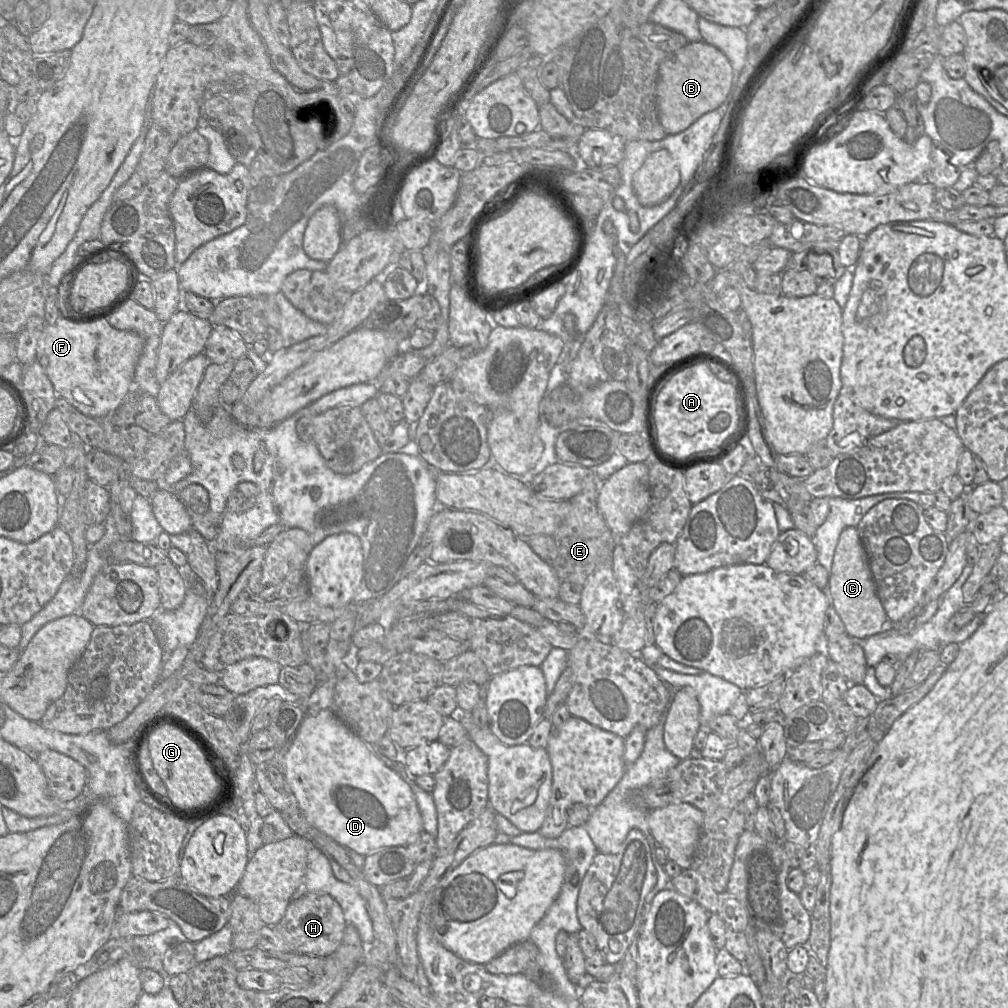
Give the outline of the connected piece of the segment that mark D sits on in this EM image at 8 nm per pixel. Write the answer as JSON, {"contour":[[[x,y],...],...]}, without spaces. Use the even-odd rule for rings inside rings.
{"contour":[[[331,709],[321,710],[317,716],[304,717],[295,733],[294,740],[285,755],[285,765],[286,772],[284,777],[286,784],[290,792],[295,796],[296,803],[304,813],[307,821],[347,849],[352,849],[361,855],[368,855],[381,848],[405,846],[424,830],[422,816],[410,785],[372,752],[366,743],[348,725],[339,719]]]}

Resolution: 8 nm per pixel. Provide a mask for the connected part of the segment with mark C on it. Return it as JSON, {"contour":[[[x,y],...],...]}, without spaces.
{"contour":[[[846,527],[840,534],[829,577],[830,604],[833,605],[850,637],[867,638],[881,632],[891,622],[876,593],[867,554],[857,527]]]}

